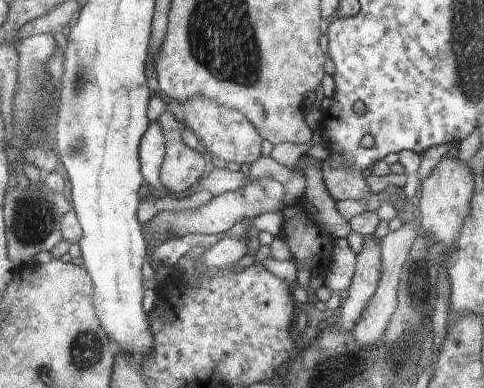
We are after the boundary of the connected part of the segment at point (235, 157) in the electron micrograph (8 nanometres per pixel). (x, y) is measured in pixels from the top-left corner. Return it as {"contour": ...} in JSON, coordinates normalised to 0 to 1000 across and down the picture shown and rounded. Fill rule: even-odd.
{"contour":[[[403,247],[397,258],[376,268],[382,289],[382,314],[390,330],[403,338],[409,358],[417,361],[440,405],[467,412],[467,418],[492,418],[492,423],[521,423],[537,402],[537,340],[512,309],[504,289],[481,286],[450,268],[444,258],[426,250]]]}

